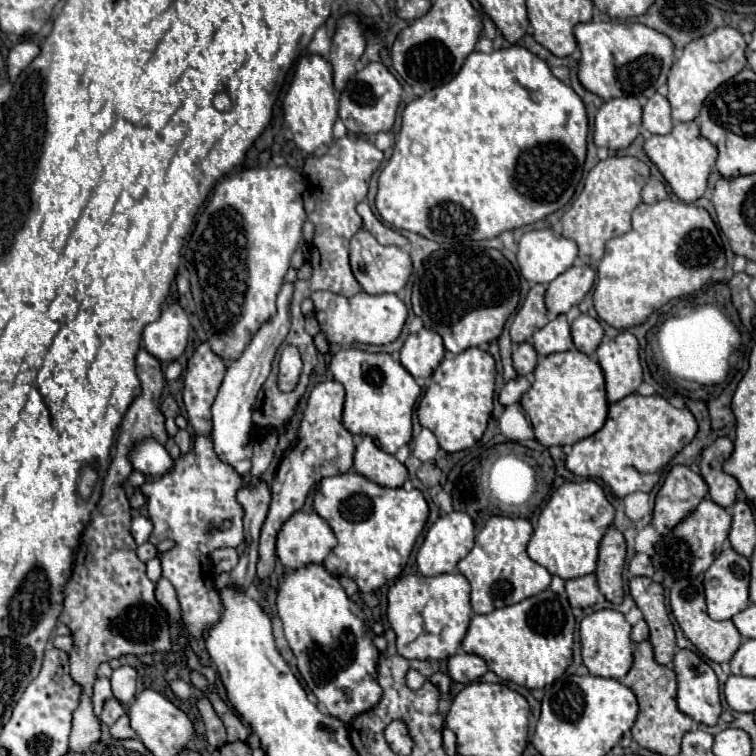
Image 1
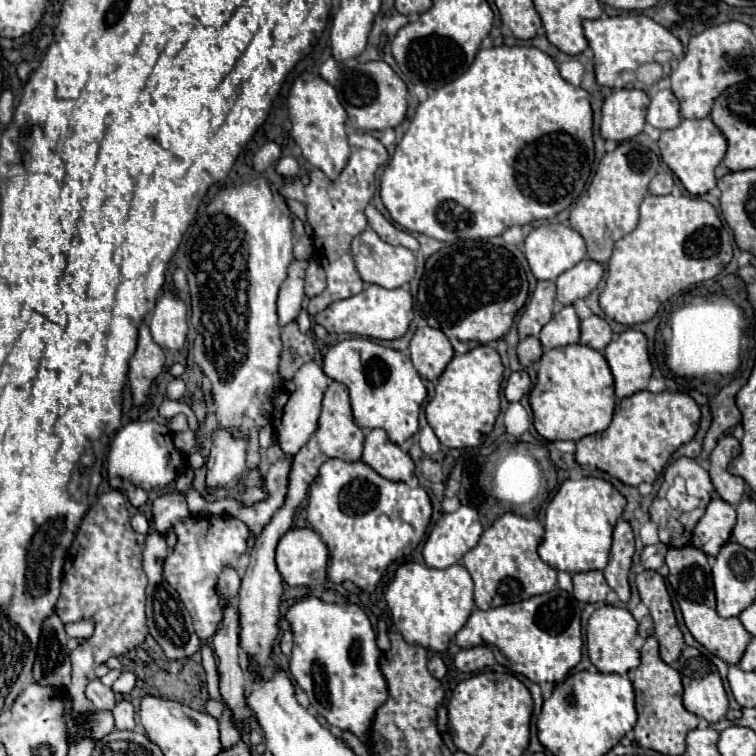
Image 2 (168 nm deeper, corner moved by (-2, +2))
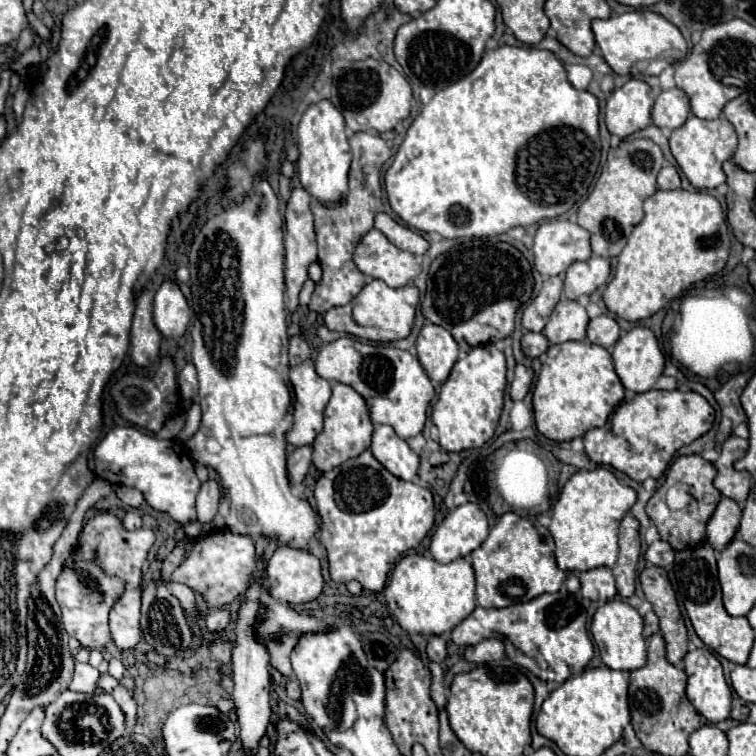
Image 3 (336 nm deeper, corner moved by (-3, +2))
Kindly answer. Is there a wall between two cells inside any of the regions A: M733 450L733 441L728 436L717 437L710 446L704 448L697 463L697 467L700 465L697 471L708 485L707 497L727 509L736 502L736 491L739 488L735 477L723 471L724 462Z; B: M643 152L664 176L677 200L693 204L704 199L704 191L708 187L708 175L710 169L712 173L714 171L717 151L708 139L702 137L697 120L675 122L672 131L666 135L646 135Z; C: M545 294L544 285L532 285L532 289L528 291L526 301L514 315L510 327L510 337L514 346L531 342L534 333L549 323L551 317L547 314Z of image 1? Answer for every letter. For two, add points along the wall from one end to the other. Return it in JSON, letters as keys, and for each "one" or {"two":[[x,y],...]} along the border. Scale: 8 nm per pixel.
{"A":"one","B":"one","C":"one"}

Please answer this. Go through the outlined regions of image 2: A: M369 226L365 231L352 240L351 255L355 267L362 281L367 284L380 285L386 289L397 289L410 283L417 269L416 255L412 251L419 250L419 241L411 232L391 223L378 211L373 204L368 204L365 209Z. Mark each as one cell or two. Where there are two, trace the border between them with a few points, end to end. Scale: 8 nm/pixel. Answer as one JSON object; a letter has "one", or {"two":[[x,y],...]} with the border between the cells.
{"A":{"two":[[368,226],[389,244],[405,246],[411,251]]}}

